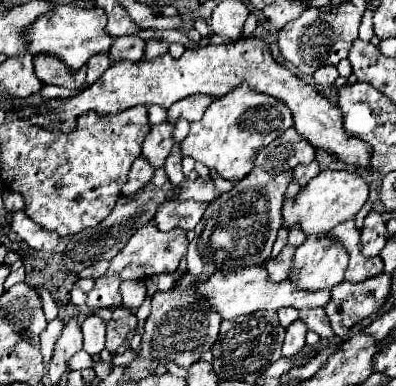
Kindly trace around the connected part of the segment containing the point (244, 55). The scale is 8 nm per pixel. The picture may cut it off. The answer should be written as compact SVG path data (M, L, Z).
M241 37L233 43L209 45L201 49L185 49L179 59L173 59L169 53L155 59L155 61L141 61L141 63L113 63L93 85L85 87L79 95L71 99L51 99L47 105L41 107L39 115L33 117L35 123L43 127L57 125L61 131L71 131L75 127L77 115L87 111L97 113L117 113L125 111L135 105L159 105L171 107L175 101L203 93L209 97L221 97L235 89L237 85L247 83L251 91L271 95L285 103L291 109L295 129L301 137L305 137L313 147L327 149L335 153L343 163L355 163L361 167L369 167L369 145L361 139L345 133L341 109L327 101L315 87L297 79L287 67L279 65L273 57L269 47L259 37Z

